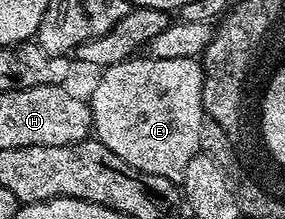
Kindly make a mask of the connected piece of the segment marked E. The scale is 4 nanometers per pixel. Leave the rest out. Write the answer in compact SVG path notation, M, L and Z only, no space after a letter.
M134 56L119 64L106 66L98 74L101 75L98 76L93 91L87 94L96 141L111 148L119 160L127 160L131 168L139 168L139 172L151 172L151 176L163 176L172 182L184 183L187 164L191 164L194 156L202 153L201 133L206 116L200 61L195 58L159 60Z

